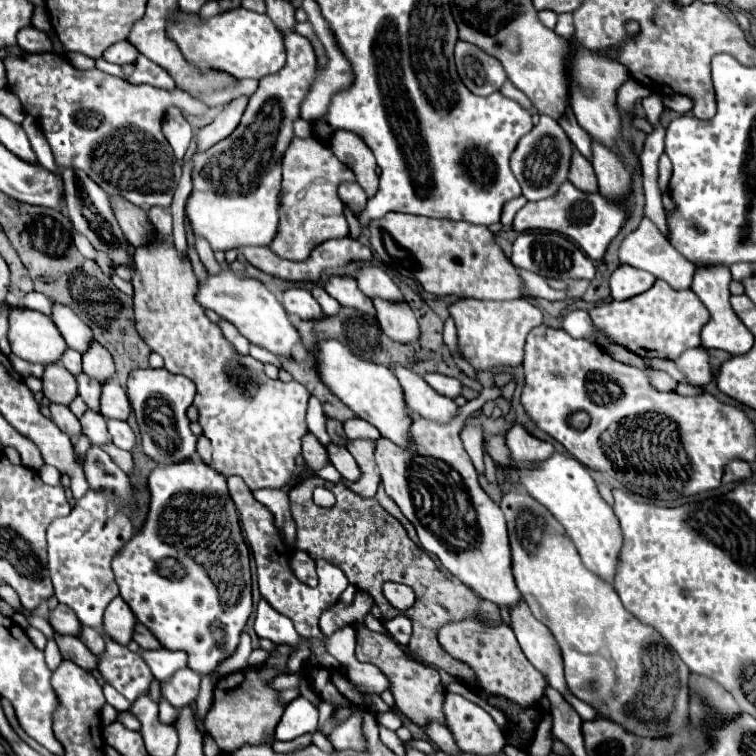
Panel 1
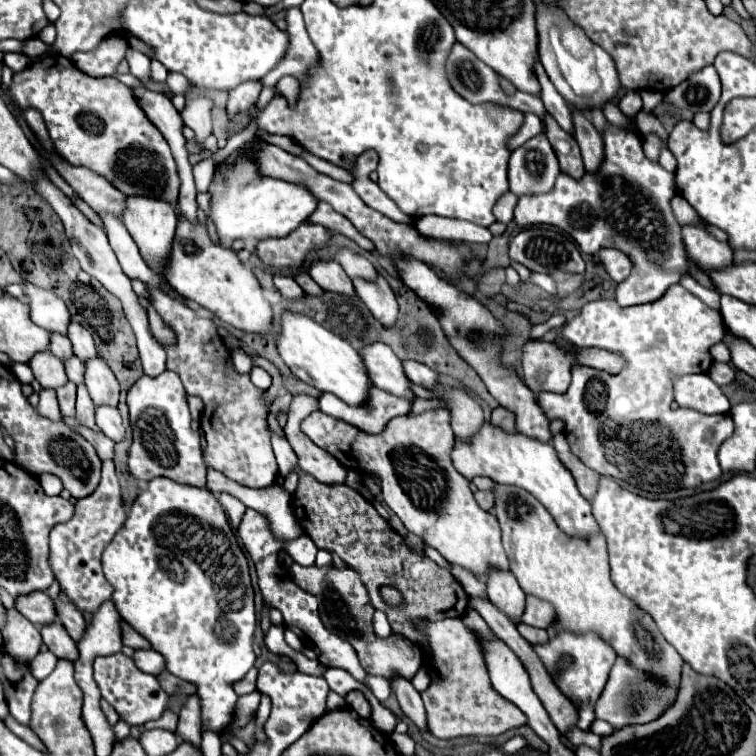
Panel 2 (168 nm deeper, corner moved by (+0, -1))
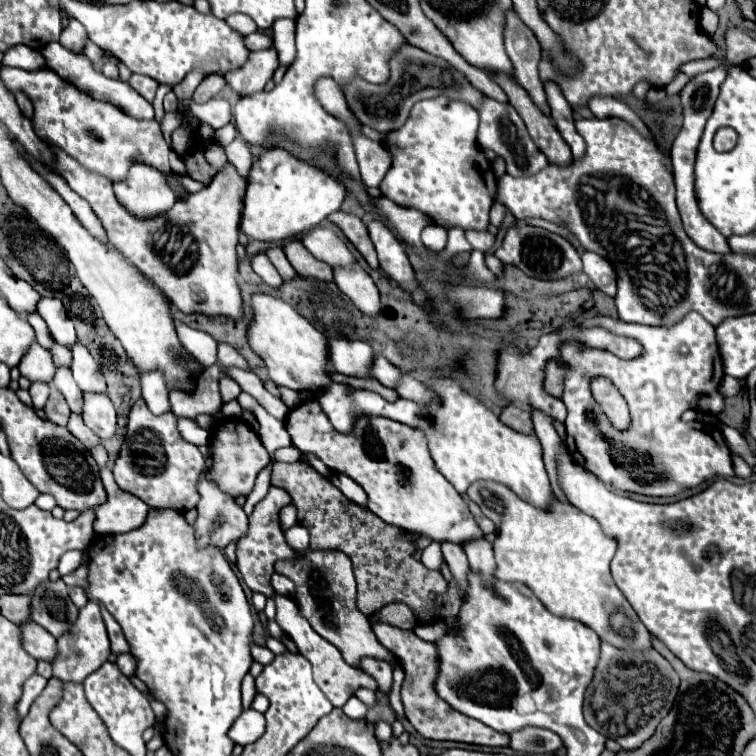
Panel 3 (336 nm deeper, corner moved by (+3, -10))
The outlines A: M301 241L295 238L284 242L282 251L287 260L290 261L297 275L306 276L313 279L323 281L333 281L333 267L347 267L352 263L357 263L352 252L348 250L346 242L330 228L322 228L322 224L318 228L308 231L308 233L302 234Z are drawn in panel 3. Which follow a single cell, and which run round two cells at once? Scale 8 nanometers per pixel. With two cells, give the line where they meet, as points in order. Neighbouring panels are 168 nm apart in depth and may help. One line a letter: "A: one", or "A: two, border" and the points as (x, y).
A: two, border (301, 240), (301, 243), (315, 257), (332, 267)

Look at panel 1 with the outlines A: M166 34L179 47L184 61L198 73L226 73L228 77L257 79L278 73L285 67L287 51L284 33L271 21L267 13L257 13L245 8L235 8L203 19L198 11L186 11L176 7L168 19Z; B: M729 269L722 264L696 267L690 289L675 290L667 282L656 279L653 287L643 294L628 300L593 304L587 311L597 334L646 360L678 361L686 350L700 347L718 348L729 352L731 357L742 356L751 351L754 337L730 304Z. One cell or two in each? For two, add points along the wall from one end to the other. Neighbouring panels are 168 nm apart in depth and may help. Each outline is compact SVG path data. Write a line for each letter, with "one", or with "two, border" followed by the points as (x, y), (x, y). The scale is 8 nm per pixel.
A: one
B: two, border (689, 289), (704, 305), (709, 315), (708, 320), (700, 331), (702, 346)

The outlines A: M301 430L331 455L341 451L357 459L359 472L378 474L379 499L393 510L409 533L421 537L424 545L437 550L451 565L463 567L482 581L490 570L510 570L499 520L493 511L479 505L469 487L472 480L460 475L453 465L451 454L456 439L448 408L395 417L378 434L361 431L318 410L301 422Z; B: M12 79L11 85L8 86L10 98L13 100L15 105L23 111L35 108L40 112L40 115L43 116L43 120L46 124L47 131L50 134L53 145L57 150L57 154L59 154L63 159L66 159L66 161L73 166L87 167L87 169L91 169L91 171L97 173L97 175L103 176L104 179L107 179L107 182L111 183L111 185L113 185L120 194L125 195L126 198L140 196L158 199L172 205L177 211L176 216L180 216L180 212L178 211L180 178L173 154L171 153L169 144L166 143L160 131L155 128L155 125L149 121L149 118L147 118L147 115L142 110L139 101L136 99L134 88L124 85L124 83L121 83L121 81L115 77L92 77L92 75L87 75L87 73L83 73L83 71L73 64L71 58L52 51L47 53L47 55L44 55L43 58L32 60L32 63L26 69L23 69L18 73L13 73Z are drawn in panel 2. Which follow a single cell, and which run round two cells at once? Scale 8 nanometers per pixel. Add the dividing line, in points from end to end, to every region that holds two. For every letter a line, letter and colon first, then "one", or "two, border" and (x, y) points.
A: one
B: one

